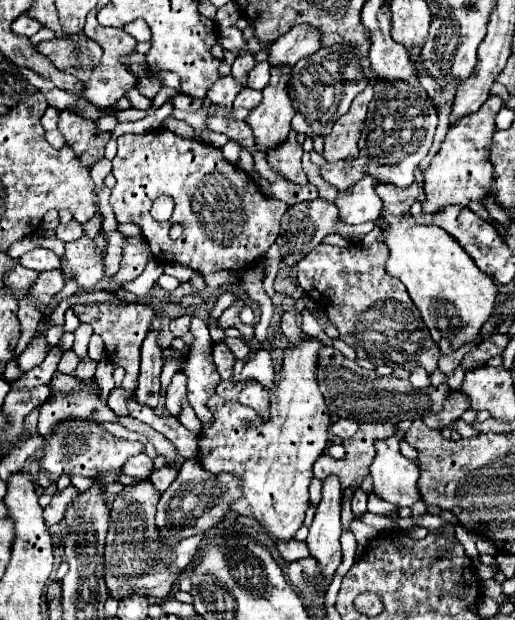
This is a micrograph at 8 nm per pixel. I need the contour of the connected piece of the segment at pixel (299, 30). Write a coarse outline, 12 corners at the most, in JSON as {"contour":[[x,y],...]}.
{"contour":[[296,25],[270,47],[270,65],[318,51],[320,33]]}

